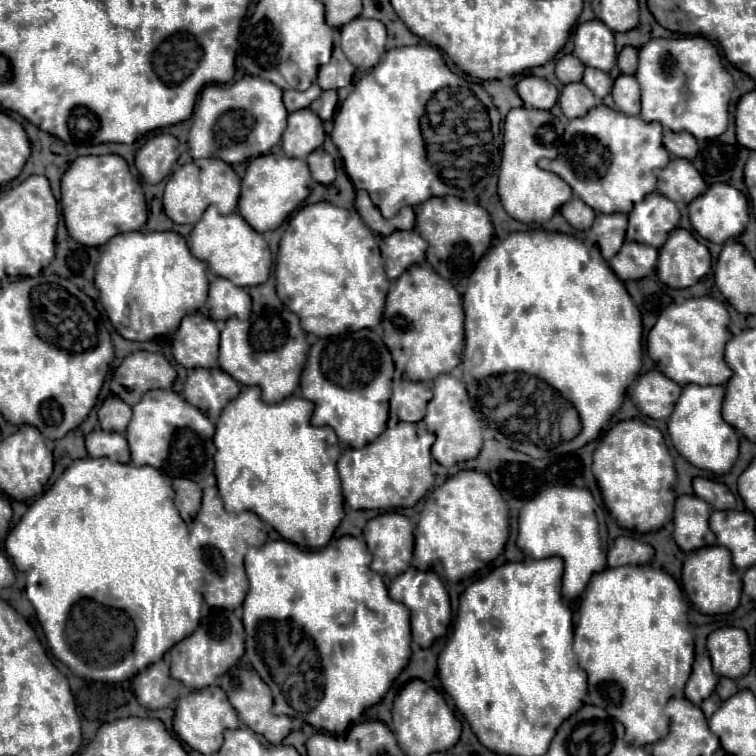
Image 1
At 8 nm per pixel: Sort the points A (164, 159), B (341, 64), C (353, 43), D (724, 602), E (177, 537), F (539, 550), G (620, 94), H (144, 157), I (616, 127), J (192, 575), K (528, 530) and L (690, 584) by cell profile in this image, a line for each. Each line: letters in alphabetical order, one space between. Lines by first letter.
A H
B
C
D L
E J
F K
G
I

